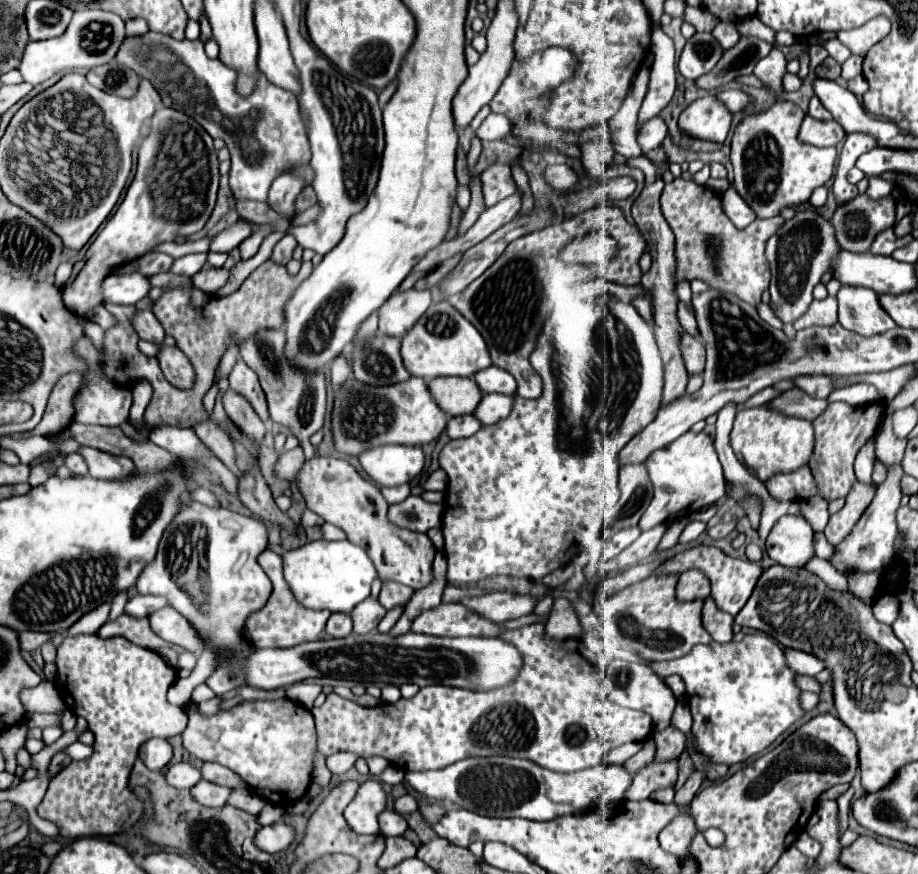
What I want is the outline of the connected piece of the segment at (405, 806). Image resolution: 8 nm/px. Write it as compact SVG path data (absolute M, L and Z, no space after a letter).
M408 794L406 796L400 796L394 802L394 810L400 812L400 814L410 814L410 812L416 810L416 800L412 796L408 796Z

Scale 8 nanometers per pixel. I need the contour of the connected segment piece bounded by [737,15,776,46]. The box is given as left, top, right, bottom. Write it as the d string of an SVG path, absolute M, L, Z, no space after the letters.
M756 15L739 20L737 29L741 35L760 38L760 40L765 40L768 44L772 44L772 46L776 44L776 38L774 38L776 32L763 24Z

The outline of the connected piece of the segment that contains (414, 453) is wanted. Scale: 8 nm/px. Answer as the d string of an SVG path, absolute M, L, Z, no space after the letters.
M384 444L360 454L360 464L380 486L400 486L418 476L424 468L422 446Z

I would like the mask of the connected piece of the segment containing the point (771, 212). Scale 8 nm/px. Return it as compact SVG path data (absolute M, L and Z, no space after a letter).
M772 50L756 64L754 76L770 90L774 102L766 110L742 118L734 128L730 142L734 188L748 202L748 206L756 212L758 218L772 218L784 206L798 206L806 202L814 188L824 186L832 178L834 164L838 158L836 148L810 148L798 144L798 128L804 120L804 112L794 102L780 98L780 94L784 94L784 74L786 58L780 50Z

